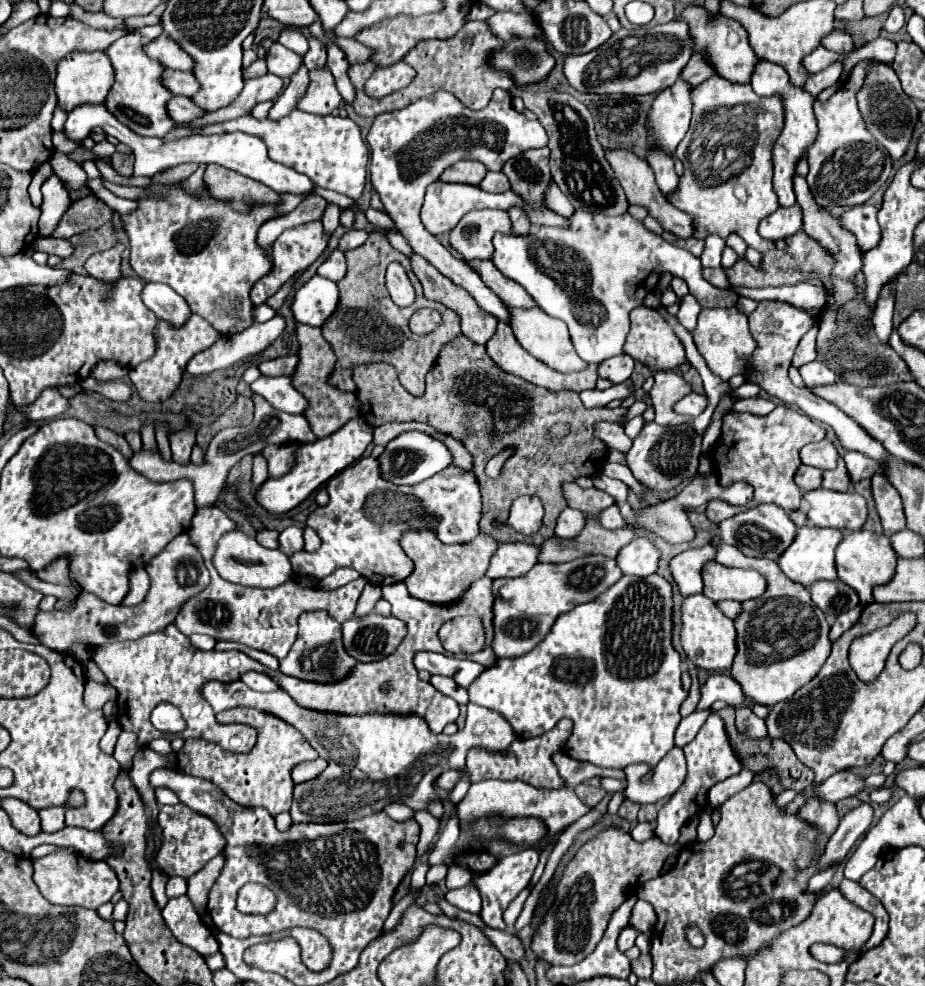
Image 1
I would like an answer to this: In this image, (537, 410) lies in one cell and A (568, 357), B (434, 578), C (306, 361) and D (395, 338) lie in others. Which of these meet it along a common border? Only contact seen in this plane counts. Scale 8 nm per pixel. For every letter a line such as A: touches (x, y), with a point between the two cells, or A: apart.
A: apart
B: touches (490, 536)
C: touches (358, 403)
D: touches (397, 374)

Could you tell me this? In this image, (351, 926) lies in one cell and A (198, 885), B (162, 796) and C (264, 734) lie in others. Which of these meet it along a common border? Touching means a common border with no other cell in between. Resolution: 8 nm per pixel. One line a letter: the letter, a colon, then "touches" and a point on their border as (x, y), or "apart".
A: touches (213, 883)
B: touches (171, 789)
C: touches (200, 777)

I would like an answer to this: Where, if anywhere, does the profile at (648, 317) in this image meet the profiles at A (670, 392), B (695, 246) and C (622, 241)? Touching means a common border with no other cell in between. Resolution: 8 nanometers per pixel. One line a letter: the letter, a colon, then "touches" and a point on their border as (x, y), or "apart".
A: touches (666, 370)
B: apart
C: touches (629, 326)

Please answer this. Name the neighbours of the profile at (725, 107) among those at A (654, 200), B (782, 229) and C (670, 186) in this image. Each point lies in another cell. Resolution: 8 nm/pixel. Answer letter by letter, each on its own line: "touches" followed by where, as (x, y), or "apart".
A: touches (684, 212)
B: touches (759, 224)
C: touches (677, 187)

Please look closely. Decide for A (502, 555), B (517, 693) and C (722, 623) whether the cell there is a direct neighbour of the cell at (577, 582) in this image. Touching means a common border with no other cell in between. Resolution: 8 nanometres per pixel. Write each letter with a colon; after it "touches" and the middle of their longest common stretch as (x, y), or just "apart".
A: touches (514, 576)
B: touches (557, 616)
C: apart

